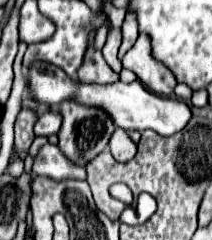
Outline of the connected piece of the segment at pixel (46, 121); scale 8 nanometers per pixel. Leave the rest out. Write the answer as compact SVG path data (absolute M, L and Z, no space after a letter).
M47 109L35 125L35 133L45 137L59 133L59 129L61 129L61 113L57 109Z

